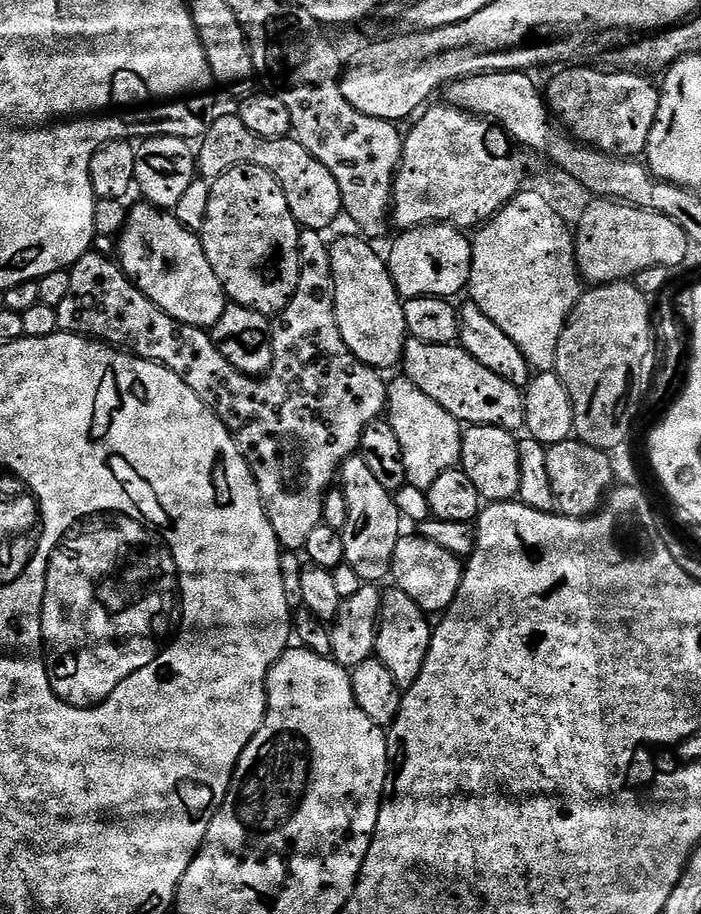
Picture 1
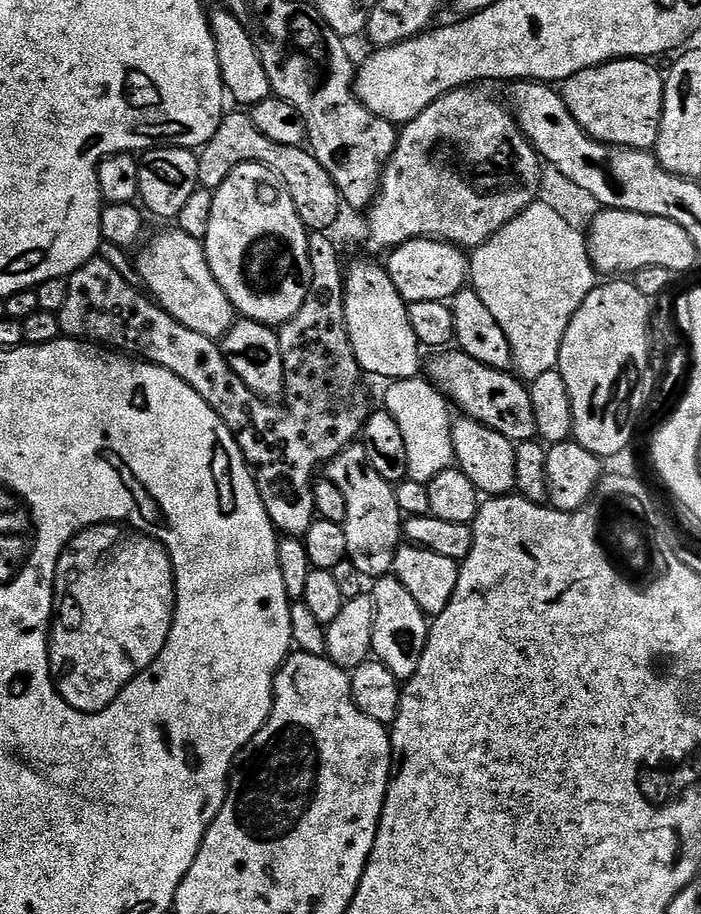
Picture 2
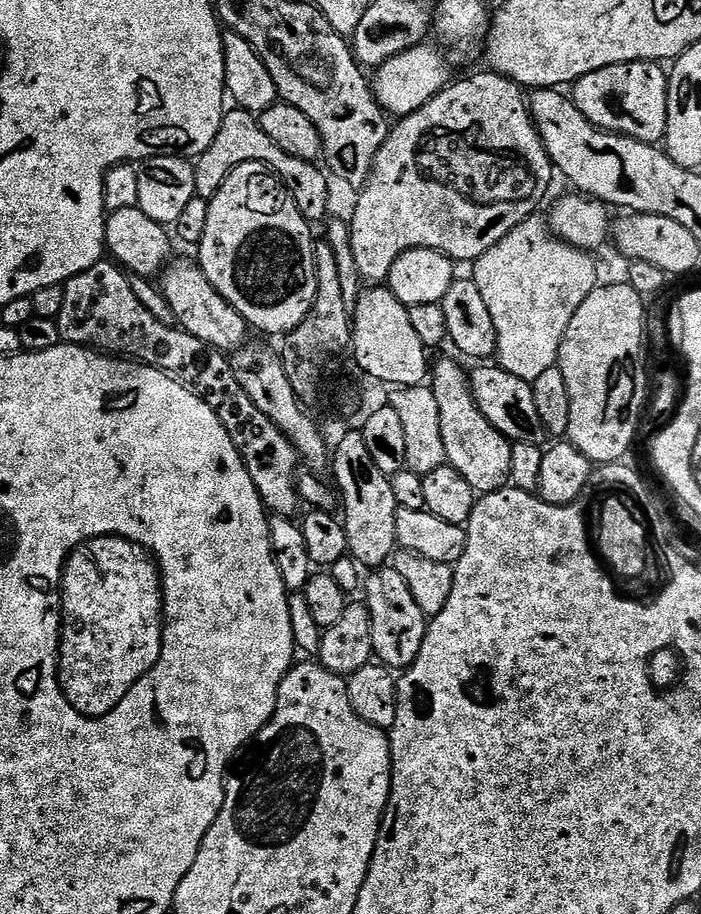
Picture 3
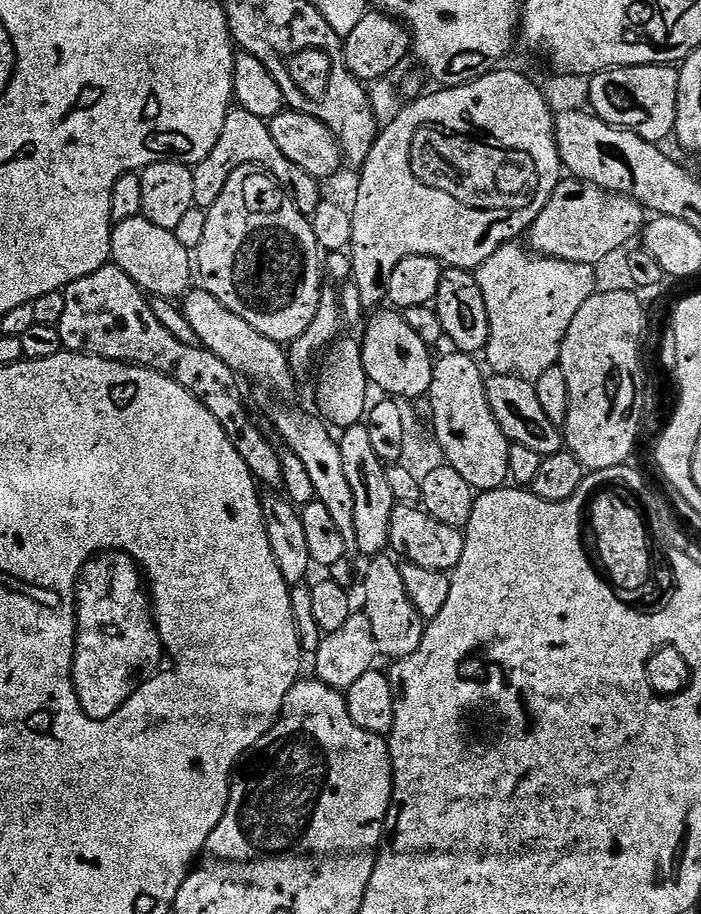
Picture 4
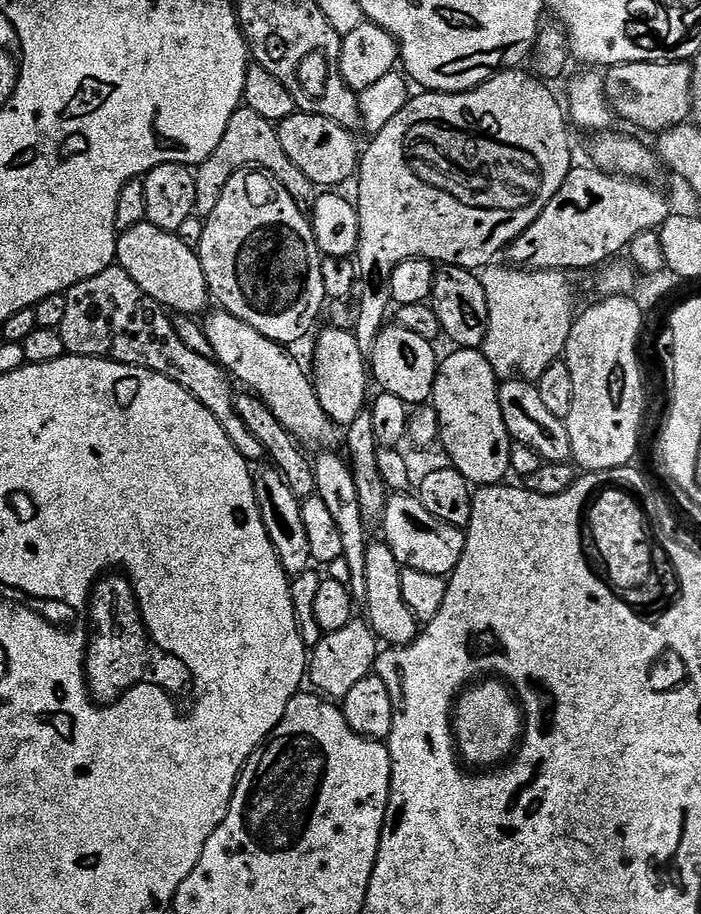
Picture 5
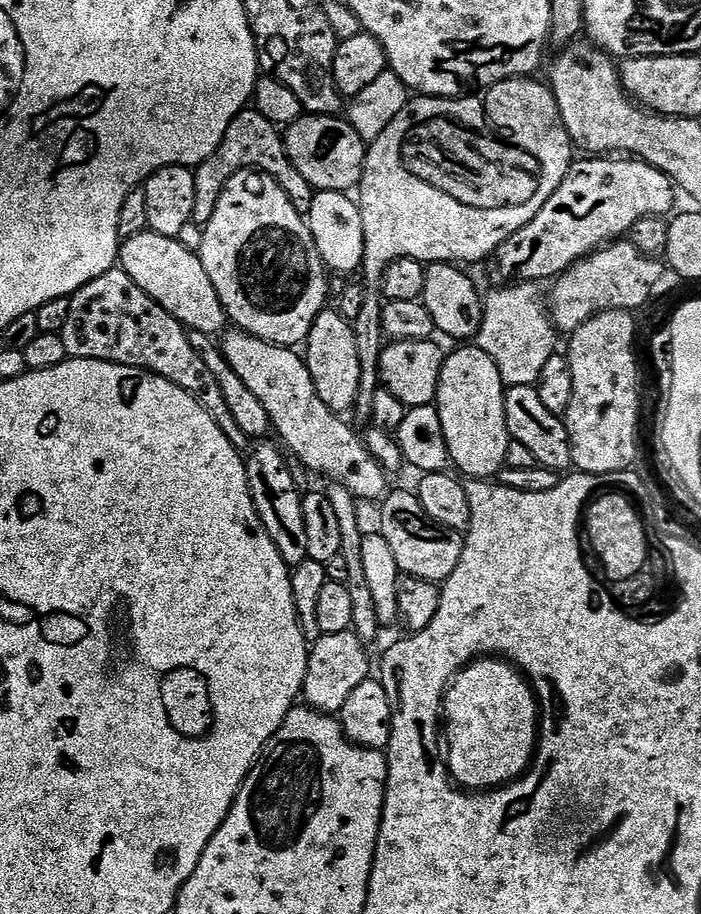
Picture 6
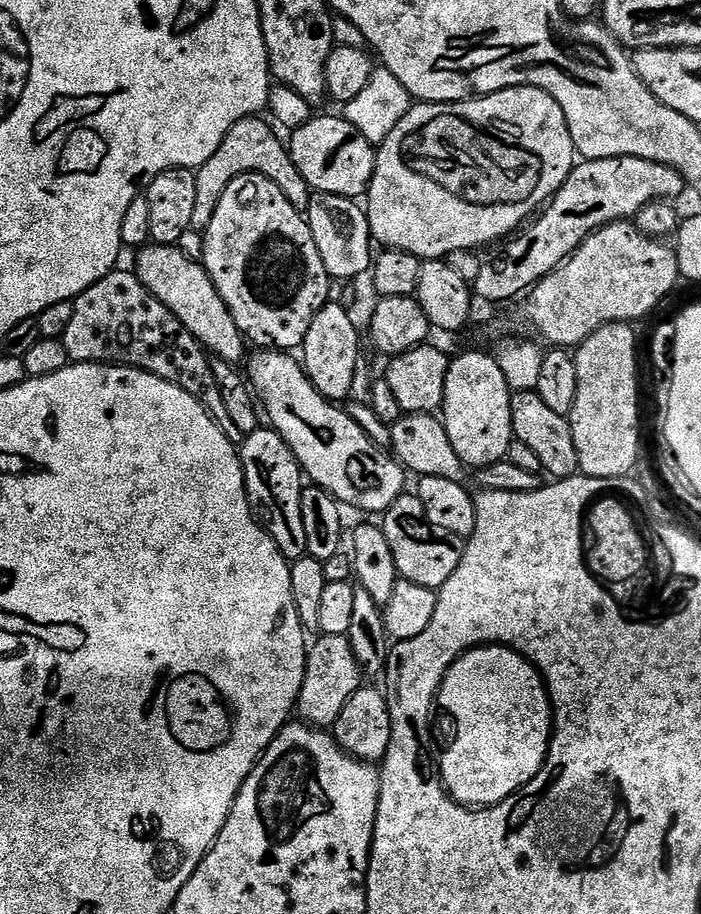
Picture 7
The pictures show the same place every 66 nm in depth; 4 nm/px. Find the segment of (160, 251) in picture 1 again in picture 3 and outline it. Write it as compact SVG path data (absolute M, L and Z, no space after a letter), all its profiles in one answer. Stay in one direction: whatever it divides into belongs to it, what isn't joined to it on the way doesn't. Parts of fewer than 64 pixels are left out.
M173 259L163 269L164 286L162 293L166 302L170 304L173 314L176 315L176 324L185 330L189 336L202 338L211 348L216 348L220 354L231 354L242 347L249 339L250 326L234 309L229 306L210 286L204 272L195 263L188 260Z

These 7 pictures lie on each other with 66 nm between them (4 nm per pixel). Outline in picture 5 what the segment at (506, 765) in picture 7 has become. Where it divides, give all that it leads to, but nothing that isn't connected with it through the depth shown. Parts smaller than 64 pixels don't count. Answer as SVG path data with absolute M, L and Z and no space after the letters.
M484 678L460 693L451 726L461 761L476 770L492 770L515 753L524 734L524 710L507 684L496 678Z

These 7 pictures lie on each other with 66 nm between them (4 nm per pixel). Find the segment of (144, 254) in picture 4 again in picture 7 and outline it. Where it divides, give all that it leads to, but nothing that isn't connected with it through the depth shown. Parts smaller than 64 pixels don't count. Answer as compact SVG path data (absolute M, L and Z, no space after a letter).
M149 243L139 249L135 256L134 275L140 279L142 286L146 286L146 290L178 318L178 322L199 344L204 345L213 357L220 357L228 364L236 366L245 359L244 335L238 330L226 302L218 294L201 261L191 260L189 256L182 254L180 247L171 244Z

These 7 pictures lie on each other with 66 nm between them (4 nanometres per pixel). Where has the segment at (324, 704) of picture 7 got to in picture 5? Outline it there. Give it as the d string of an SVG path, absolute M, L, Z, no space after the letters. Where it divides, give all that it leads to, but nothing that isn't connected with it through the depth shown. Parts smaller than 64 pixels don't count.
M354 618L342 626L342 630L321 635L318 646L310 652L307 683L313 684L311 687L319 695L336 702L343 701L355 684L362 682L362 678L373 675L377 655L378 641L372 628L363 619Z

